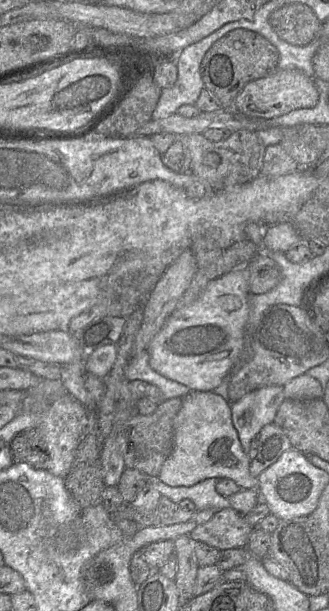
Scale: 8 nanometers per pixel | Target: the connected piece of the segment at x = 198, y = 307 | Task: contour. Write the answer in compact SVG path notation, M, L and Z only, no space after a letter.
M247 264L237 265L210 281L192 303L175 308L154 335L147 346L150 367L191 391L213 391L236 366L244 351L249 293Z

